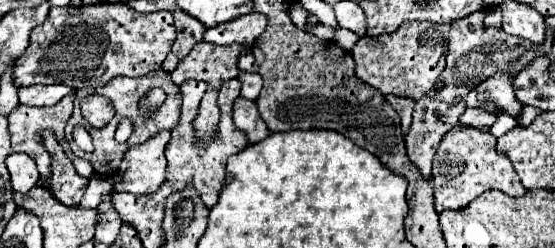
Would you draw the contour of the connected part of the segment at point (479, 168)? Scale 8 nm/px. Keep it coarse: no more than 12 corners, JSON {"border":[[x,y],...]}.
{"border":[[460,123],[432,159],[438,213],[526,193],[496,137]]}

